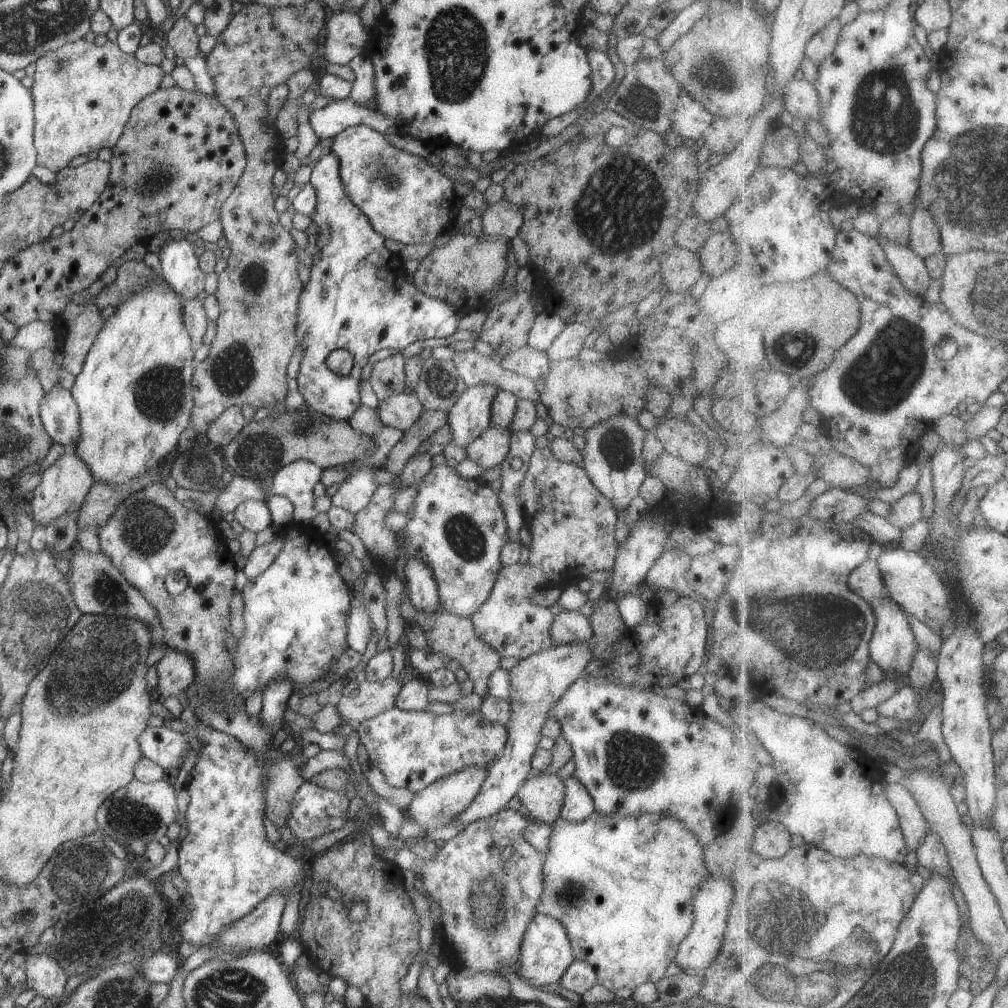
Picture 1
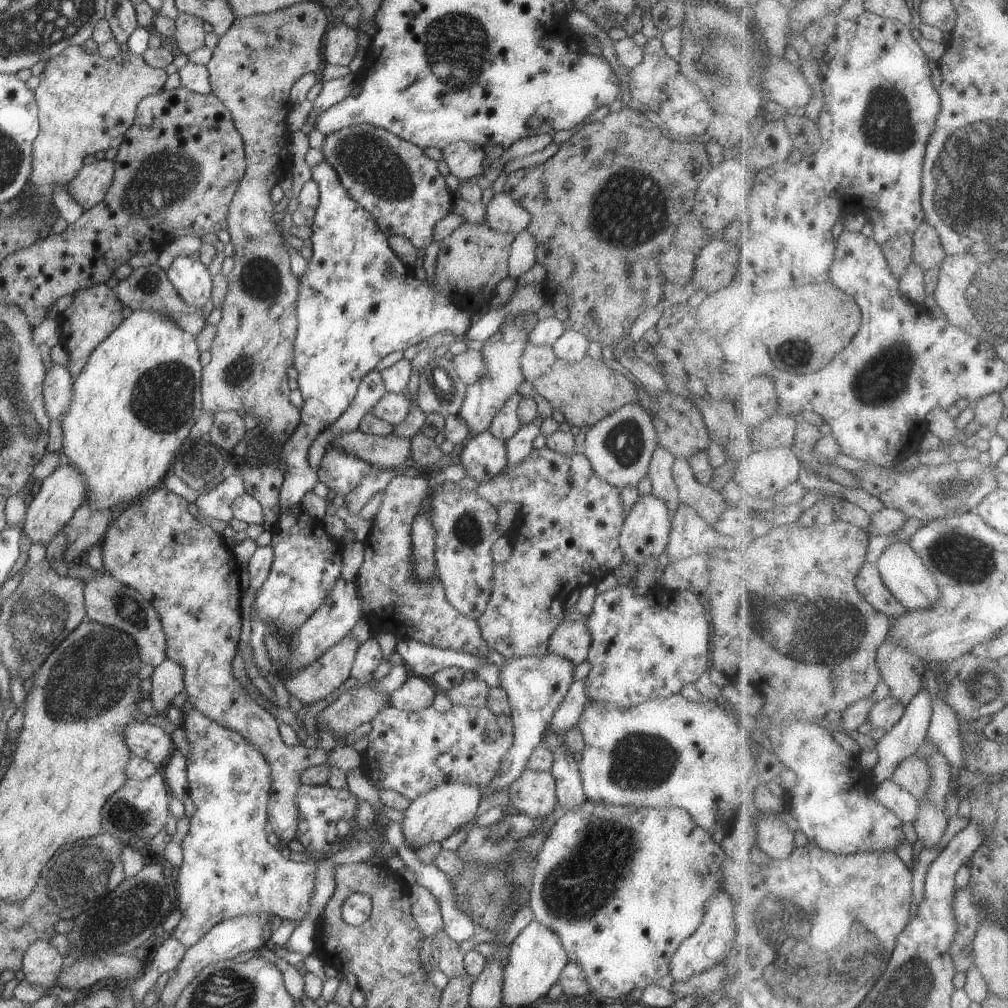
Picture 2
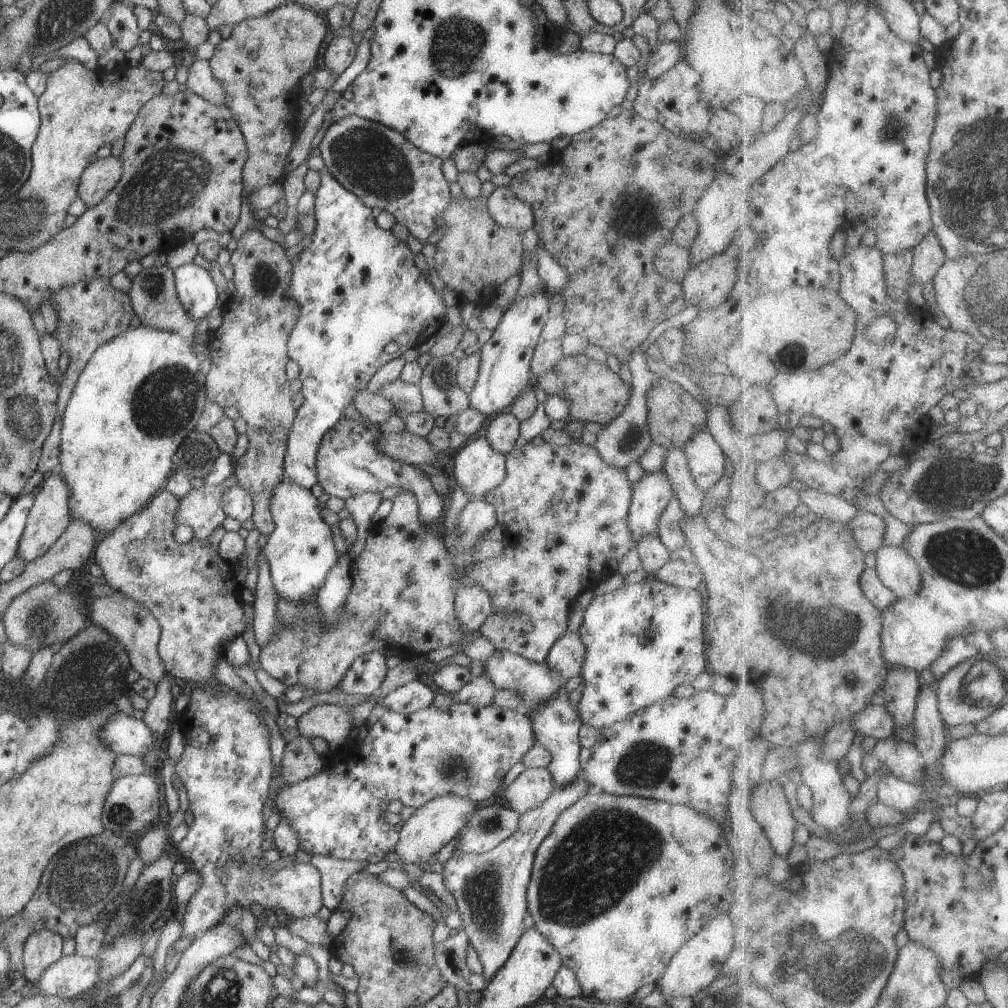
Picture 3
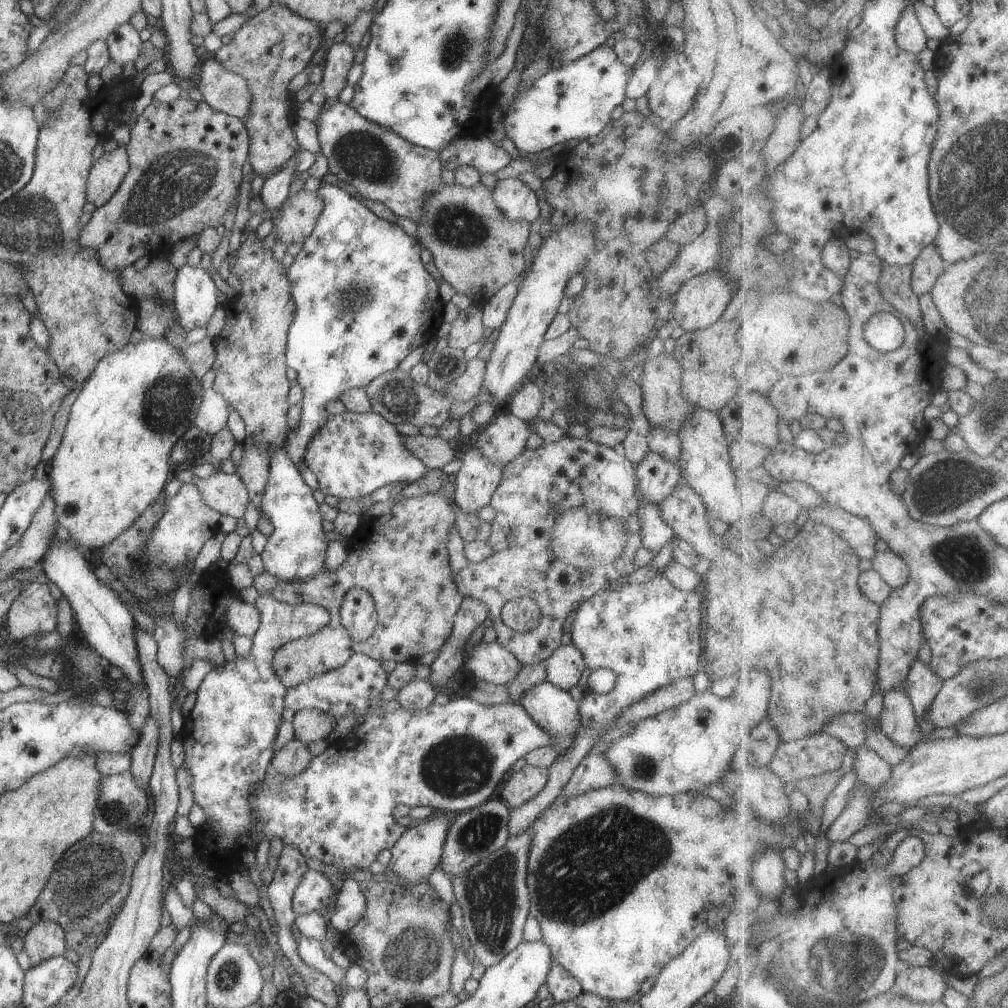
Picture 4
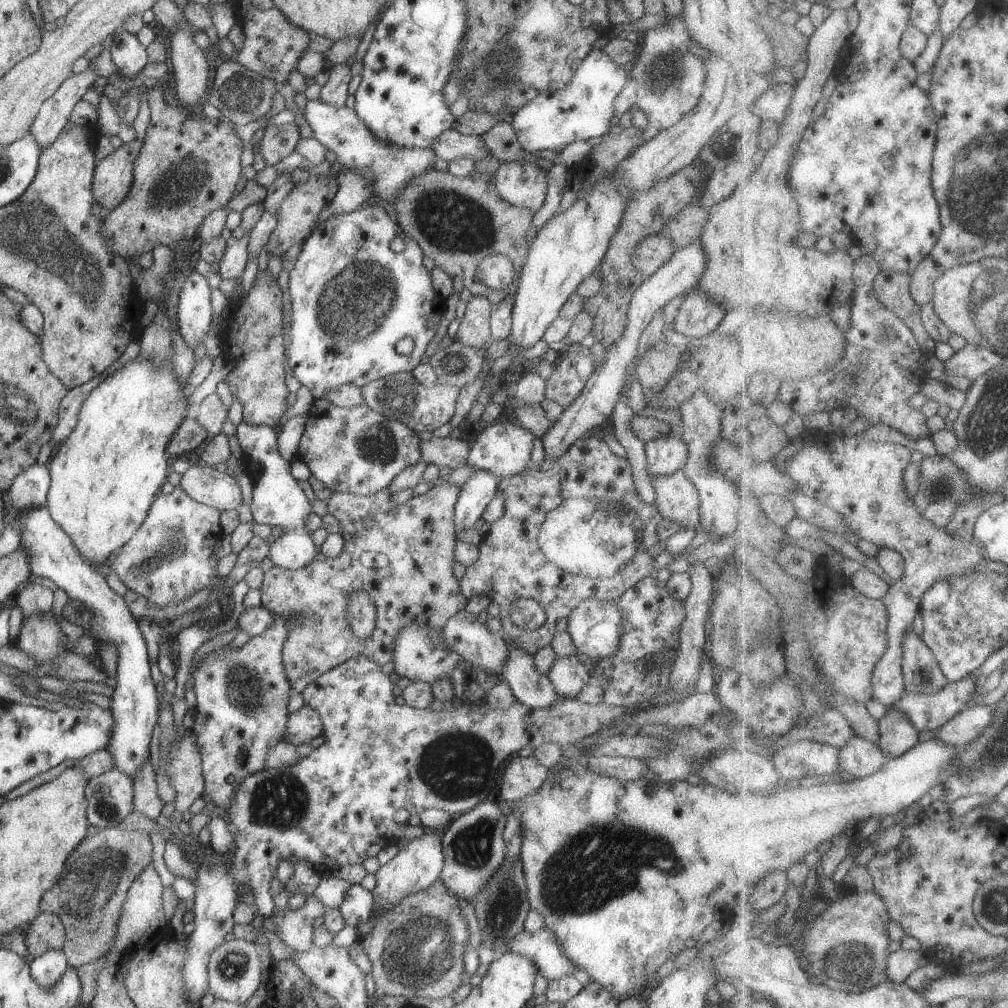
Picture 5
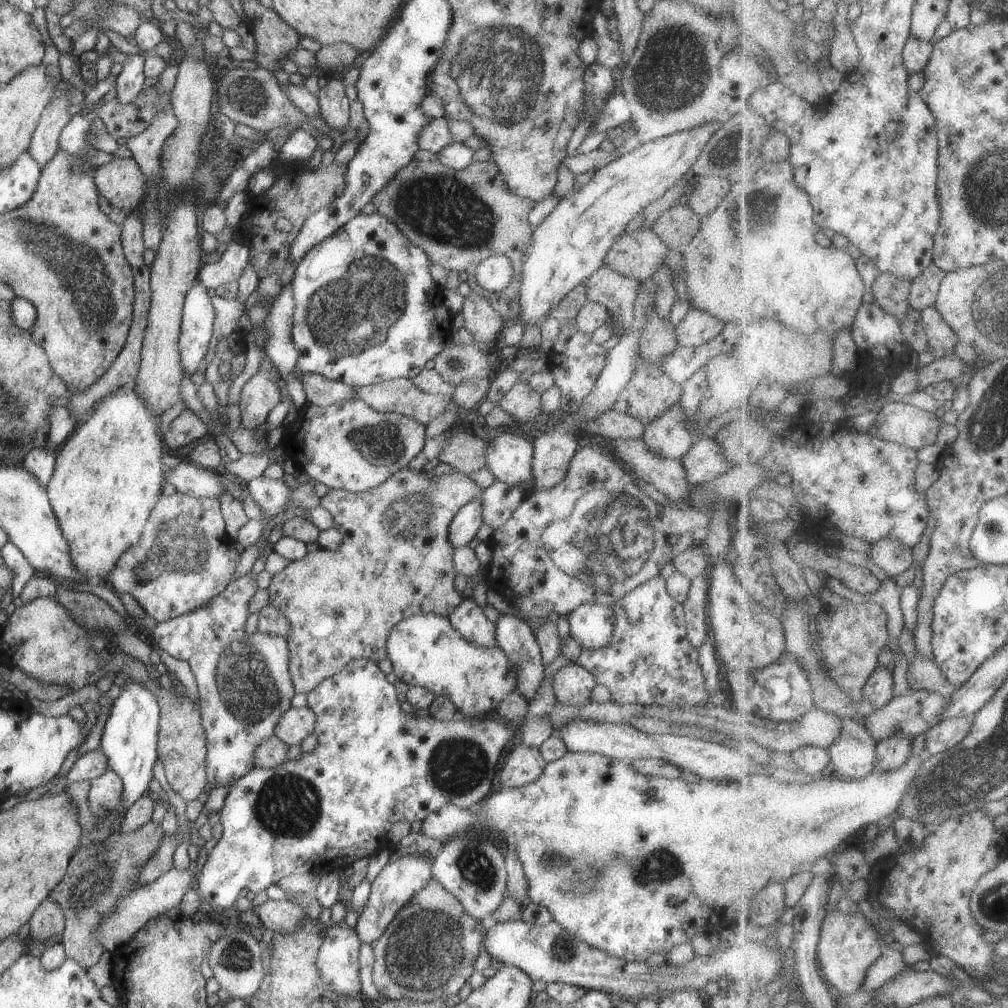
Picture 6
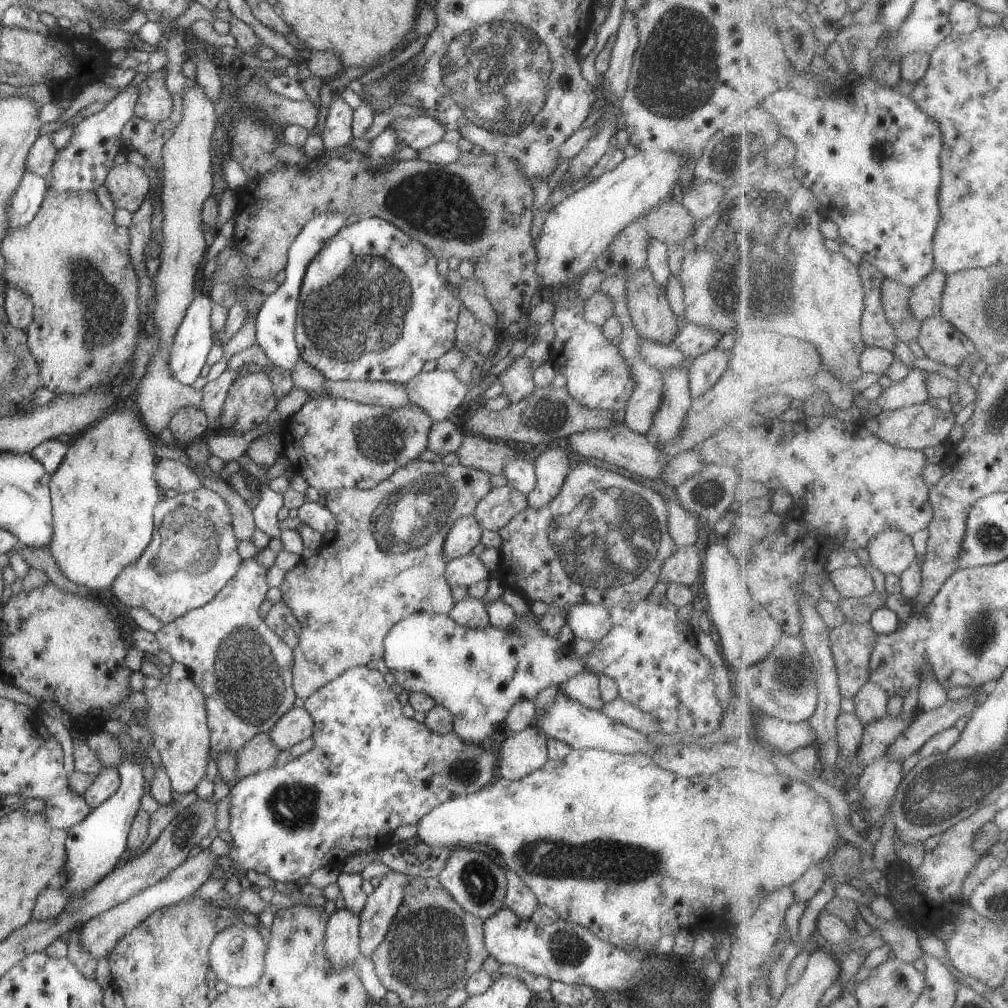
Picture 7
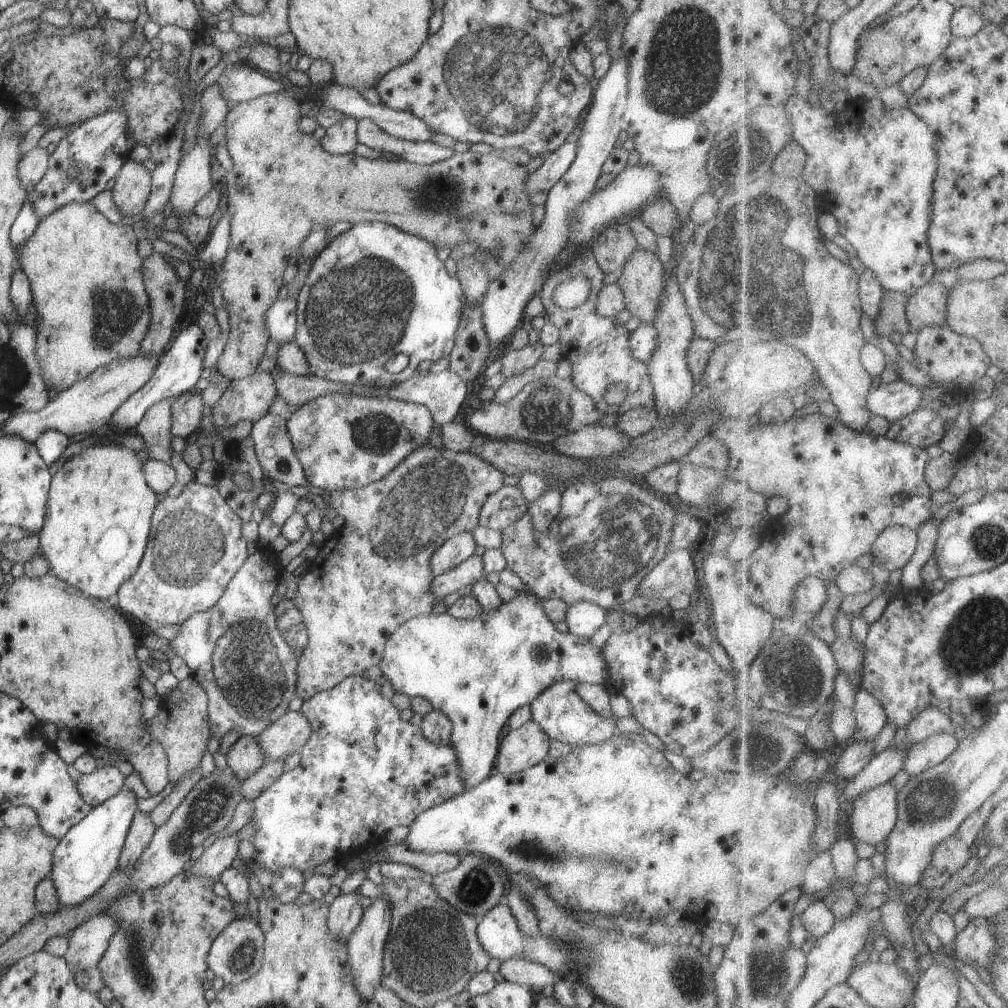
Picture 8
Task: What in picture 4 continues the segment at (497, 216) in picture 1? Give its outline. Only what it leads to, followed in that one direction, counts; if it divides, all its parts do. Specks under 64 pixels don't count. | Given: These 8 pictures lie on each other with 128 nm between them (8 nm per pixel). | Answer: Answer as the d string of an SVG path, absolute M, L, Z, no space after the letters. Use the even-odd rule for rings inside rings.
M520 178L498 180L492 196L506 218L516 222L526 220L532 225L538 221L540 208L537 195Z

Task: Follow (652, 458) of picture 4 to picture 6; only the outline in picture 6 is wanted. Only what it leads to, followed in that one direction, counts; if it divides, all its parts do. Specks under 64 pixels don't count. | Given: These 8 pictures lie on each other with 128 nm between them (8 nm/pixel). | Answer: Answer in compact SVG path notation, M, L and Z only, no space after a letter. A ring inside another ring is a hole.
M678 402L668 407L660 416L653 417L652 420L645 426L642 439L648 445L648 448L660 456L671 459L680 459L688 452L688 449L693 445L692 435L686 428L687 414L683 406Z

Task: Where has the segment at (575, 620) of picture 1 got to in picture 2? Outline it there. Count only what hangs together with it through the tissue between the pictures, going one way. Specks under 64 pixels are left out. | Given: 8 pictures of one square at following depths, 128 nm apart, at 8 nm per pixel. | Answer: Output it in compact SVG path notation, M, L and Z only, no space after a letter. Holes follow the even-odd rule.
M585 619L564 620L549 639L548 653L562 656L572 664L582 664L587 660L592 638Z

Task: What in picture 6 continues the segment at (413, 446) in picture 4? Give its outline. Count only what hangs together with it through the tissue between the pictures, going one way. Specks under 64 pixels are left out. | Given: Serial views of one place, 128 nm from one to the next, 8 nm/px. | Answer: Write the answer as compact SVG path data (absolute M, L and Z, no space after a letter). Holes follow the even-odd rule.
M454 432L439 454L438 460L469 475L471 472L487 468L486 451L490 447L490 443L468 432Z

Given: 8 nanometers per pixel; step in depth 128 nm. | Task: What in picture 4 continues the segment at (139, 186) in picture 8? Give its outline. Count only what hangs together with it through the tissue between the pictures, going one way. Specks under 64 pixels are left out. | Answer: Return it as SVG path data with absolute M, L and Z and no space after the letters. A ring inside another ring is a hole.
M126 146L106 152L91 167L86 182L86 200L96 207L103 206L116 193L129 170Z

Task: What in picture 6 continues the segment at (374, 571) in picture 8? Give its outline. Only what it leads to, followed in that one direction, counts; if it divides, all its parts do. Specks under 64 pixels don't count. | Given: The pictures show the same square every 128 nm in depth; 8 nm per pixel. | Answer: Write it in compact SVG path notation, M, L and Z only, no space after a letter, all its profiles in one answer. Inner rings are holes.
M406 467L395 472L390 478L386 479L386 482L364 492L351 493L342 489L328 490L327 494L320 499L320 505L332 513L333 527L338 529L342 537L340 548L335 551L319 548L315 552L307 552L304 558L292 561L283 571L275 574L268 588L270 595L269 604L279 608L289 620L291 626L290 634L286 640L289 646L289 671L296 693L302 692L302 694L307 695L324 679L344 670L344 667L348 666L350 661L368 659L378 663L386 659L385 646L388 635L394 625L401 620L420 613L436 613L447 617L453 610L456 610L456 607L463 601L464 596L460 595L454 587L456 572L453 567L454 548L449 541L449 524L467 502L482 496L482 494L483 489L478 486L478 483L472 481L472 478L463 472L454 470L441 476L431 476L424 474L424 471L408 470Z

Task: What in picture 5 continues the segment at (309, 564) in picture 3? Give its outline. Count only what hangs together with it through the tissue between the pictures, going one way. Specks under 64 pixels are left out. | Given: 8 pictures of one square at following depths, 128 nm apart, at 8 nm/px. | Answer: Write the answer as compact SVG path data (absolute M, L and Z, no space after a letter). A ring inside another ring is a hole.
M242 421L237 426L238 440L243 456L262 464L262 471L254 479L251 512L254 522L271 524L278 531L277 539L271 544L269 558L274 565L288 569L303 569L317 557L319 548L312 540L312 532L306 527L306 517L311 512L311 502L290 475L290 463L280 456L275 429L266 425L252 426Z

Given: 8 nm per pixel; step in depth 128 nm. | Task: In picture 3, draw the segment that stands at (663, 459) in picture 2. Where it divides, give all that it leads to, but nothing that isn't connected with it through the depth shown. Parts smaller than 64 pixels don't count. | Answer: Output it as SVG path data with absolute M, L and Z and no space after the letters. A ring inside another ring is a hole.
M673 497L673 502L664 509L657 532L664 546L669 550L670 554L680 548L686 548L687 540L679 525L679 520L683 517L683 510L677 502L677 498Z

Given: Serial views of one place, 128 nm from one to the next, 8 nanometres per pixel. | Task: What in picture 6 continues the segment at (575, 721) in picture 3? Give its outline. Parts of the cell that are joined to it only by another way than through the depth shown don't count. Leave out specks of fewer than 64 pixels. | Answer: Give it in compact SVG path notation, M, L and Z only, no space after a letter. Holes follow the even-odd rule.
M500 614L495 623L495 633L498 646L509 658L509 665L513 673L517 674L517 690L529 700L536 691L542 680L544 680L545 664L542 662L540 645L535 637L533 628L520 616L516 614Z

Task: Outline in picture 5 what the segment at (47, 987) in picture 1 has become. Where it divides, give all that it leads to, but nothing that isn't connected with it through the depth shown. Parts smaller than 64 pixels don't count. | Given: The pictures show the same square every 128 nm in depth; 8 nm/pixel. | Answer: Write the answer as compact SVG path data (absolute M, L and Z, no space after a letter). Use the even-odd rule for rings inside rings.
M41 911L38 916L23 930L28 952L34 957L49 950L63 948L67 940L63 922L57 914Z

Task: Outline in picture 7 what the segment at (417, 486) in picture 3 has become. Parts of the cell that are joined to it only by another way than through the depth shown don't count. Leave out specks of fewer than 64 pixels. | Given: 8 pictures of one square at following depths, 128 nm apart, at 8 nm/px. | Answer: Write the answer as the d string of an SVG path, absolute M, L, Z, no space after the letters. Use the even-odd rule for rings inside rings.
M324 395L305 402L284 422L284 455L290 460L290 468L317 490L371 489L427 449L433 424L418 405L386 408Z

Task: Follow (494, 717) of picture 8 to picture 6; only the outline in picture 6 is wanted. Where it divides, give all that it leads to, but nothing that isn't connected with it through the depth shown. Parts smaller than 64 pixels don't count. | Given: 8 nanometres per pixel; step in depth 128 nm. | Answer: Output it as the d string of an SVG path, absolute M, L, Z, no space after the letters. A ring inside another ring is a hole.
M420 613L405 618L394 625L386 641L386 656L392 663L393 672L410 687L424 687L436 697L446 697L464 719L478 719L496 714L497 706L509 692L517 690L517 674L509 665L509 658L498 646L479 647L468 642L450 624L448 617L436 613Z

